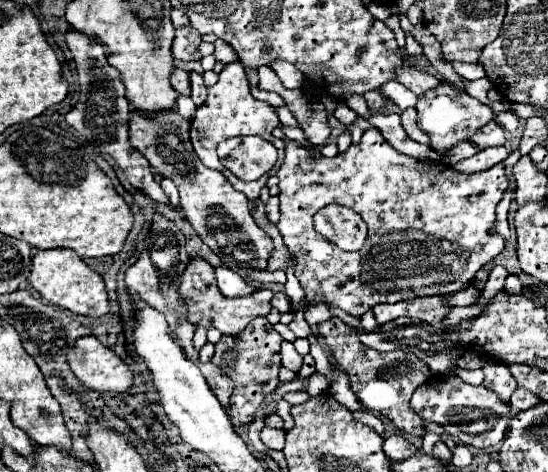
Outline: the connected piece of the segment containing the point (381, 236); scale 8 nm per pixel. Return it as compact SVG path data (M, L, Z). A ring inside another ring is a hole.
M370 128L358 144L334 158L326 158L318 148L306 148L298 142L286 142L286 158L278 170L280 178L280 220L278 230L294 258L294 272L306 292L308 304L330 302L352 316L362 316L376 304L410 300L416 296L444 296L460 290L474 274L504 250L504 238L496 232L496 206L508 190L504 164L490 170L464 174L444 162L414 162L414 158L396 152L384 136ZM328 204L342 204L356 210L368 224L368 238L358 252L344 252L316 234L312 218L316 210Z

